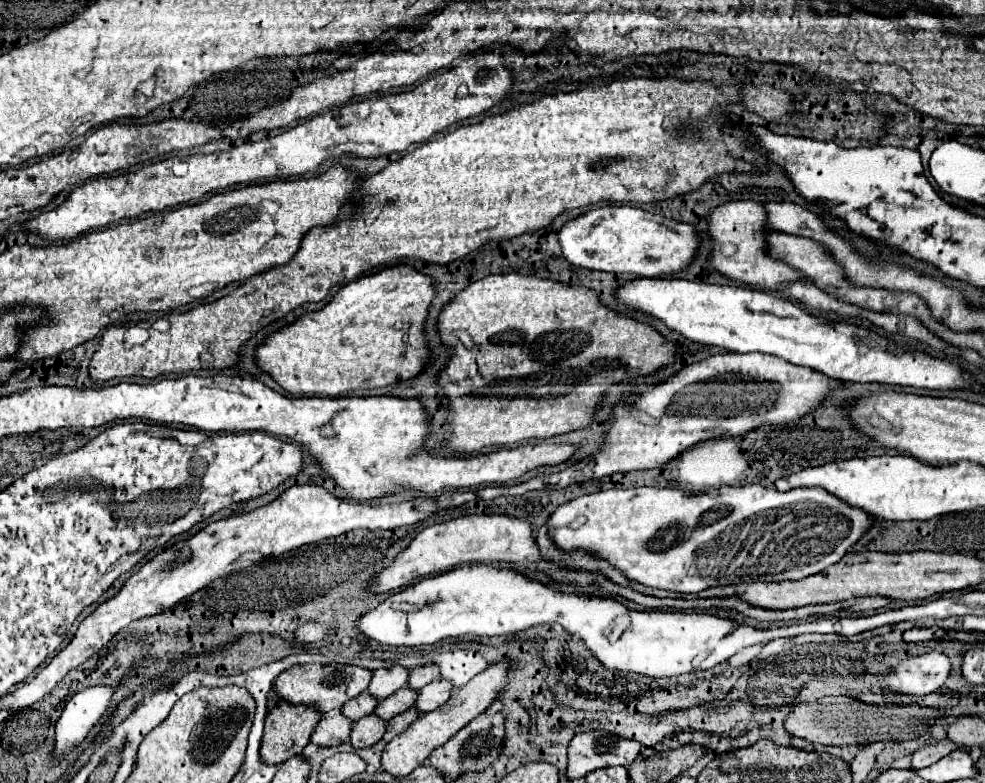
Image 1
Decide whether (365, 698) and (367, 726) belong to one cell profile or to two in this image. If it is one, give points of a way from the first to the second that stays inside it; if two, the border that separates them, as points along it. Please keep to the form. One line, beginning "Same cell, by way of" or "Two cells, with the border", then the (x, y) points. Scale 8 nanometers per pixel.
Two cells, with the border (353, 722), (359, 721), (360, 719), (362, 719), (362, 717), (367, 717), (368, 715), (373, 714)

